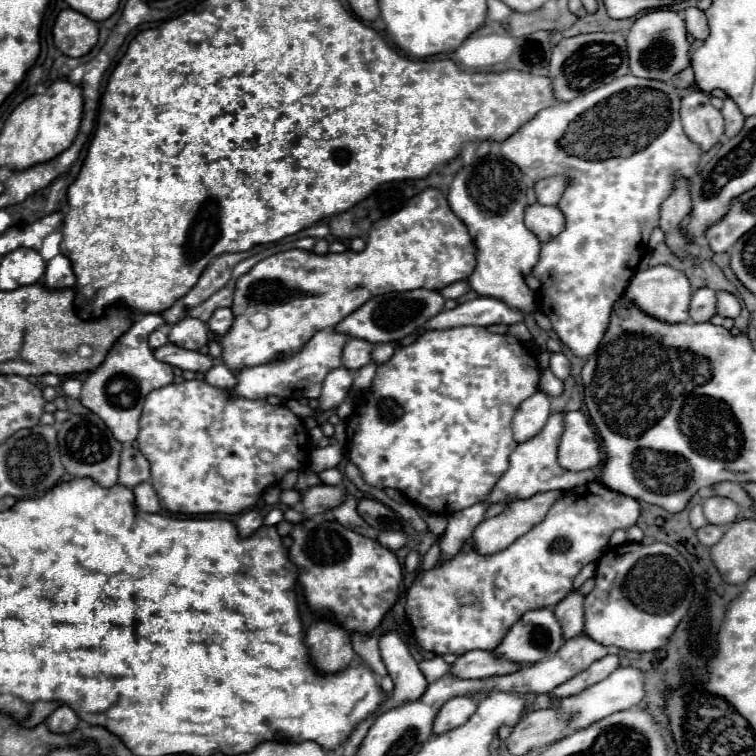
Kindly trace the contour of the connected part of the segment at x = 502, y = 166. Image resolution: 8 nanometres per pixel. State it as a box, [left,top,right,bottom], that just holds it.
[447,153,541,313]

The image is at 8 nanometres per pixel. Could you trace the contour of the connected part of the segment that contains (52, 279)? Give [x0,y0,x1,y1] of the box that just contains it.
[43,255,75,289]

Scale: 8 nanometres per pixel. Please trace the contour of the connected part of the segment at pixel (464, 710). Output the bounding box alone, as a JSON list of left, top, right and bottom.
[433,695,477,735]

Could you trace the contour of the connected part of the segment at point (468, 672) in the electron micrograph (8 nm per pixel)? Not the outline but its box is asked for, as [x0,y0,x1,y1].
[449,651,519,679]

